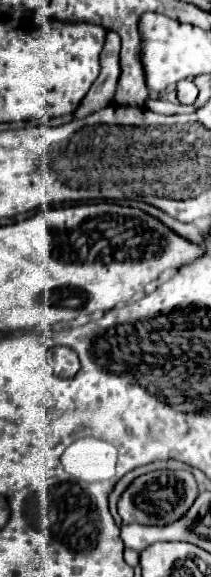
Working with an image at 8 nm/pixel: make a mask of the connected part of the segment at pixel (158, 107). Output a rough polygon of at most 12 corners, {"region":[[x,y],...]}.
{"region":[[149,98],[145,106],[159,114],[187,114],[195,106],[171,104]]}

